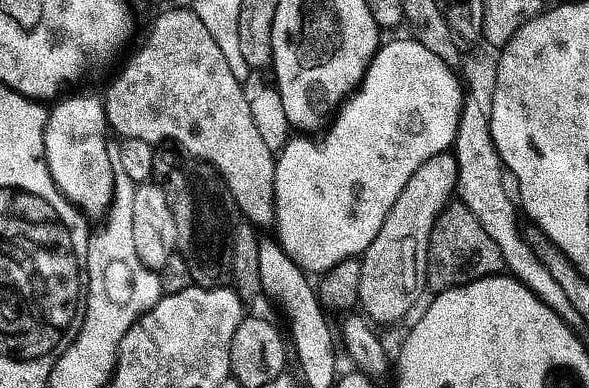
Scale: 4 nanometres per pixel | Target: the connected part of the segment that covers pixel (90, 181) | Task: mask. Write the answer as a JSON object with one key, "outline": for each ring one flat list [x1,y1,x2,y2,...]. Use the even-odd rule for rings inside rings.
{"outline":[[75,95,67,101,59,102,50,110,48,123,44,129,45,163,51,173,56,187,76,204,82,204,85,197,89,197,88,205,84,206,86,219,91,223,102,222,111,208,115,193,115,173,109,157,108,144,111,128,106,117,104,100,95,95]]}

